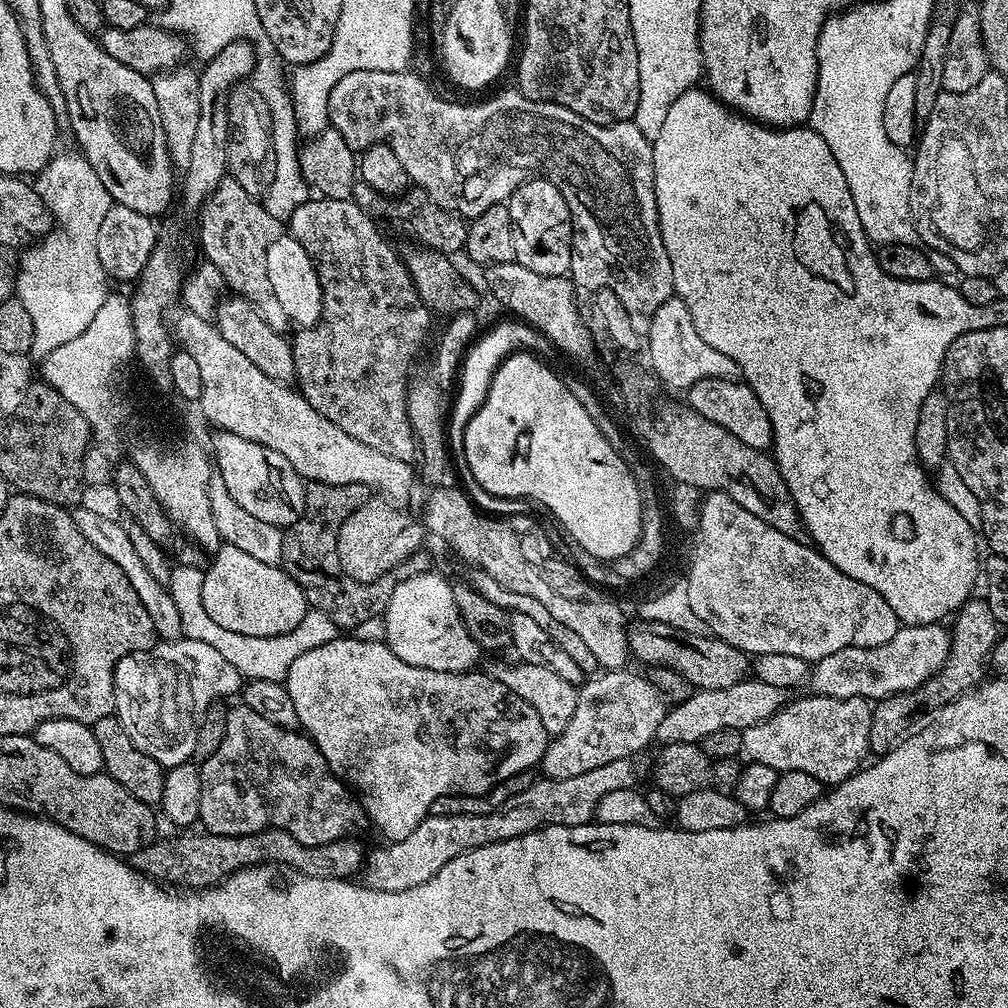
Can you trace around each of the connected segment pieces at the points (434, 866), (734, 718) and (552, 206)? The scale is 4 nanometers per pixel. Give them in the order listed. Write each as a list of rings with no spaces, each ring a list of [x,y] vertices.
[[[631,759],[606,762],[606,766],[598,766],[598,770],[589,770],[575,778],[538,778],[530,786],[526,786],[522,794],[506,798],[506,802],[502,802],[498,810],[490,810],[490,814],[430,814],[420,823],[418,830],[414,830],[414,834],[385,843],[385,848],[376,848],[369,856],[367,853],[362,864],[363,883],[383,892],[410,890],[414,886],[422,886],[422,882],[434,878],[434,874],[438,874],[438,870],[442,870],[446,862],[470,850],[490,846],[494,842],[506,842],[522,834],[537,832],[540,828],[589,823],[595,817],[598,802],[606,794],[610,794],[610,790],[637,787],[632,763]]]
[[[745,678],[734,686],[726,686],[726,690],[696,690],[693,691],[690,698],[686,698],[681,704],[672,704],[665,711],[662,718],[662,726],[658,726],[656,731],[656,740],[661,745],[677,744],[678,742],[699,744],[701,740],[706,738],[706,734],[714,734],[718,730],[726,730],[727,728],[743,730],[754,726],[758,722],[770,718],[780,708],[783,708],[785,704],[789,703],[789,700],[789,693],[785,689],[778,686],[770,686],[767,682],[762,682],[755,678]]]
[[[528,180],[518,190],[514,190],[512,197],[507,200],[510,210],[510,222],[514,230],[514,254],[515,263],[526,266],[526,270],[534,270],[534,274],[543,276],[568,276],[570,266],[570,254],[572,253],[572,215],[566,206],[566,198],[549,180]]]

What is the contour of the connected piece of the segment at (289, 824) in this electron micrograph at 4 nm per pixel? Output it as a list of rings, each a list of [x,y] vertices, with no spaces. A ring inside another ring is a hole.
[[[243,702],[229,707],[226,714],[226,735],[210,758],[200,765],[202,778],[202,806],[199,823],[203,831],[223,836],[249,836],[266,828],[286,830],[302,846],[326,846],[356,834],[366,824],[360,801],[330,770],[326,758],[318,750],[311,736],[295,728],[283,728],[266,722]]]

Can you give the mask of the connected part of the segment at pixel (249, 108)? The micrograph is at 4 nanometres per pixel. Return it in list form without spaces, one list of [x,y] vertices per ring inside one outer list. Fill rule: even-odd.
[[[241,82],[230,94],[228,103],[228,171],[231,179],[246,190],[246,194],[263,197],[274,178],[274,154],[272,153],[272,127],[270,126],[270,106],[262,99],[262,94],[252,88],[251,83]]]

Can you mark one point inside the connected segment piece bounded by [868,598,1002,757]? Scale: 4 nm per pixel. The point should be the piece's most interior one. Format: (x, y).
(975, 632)

